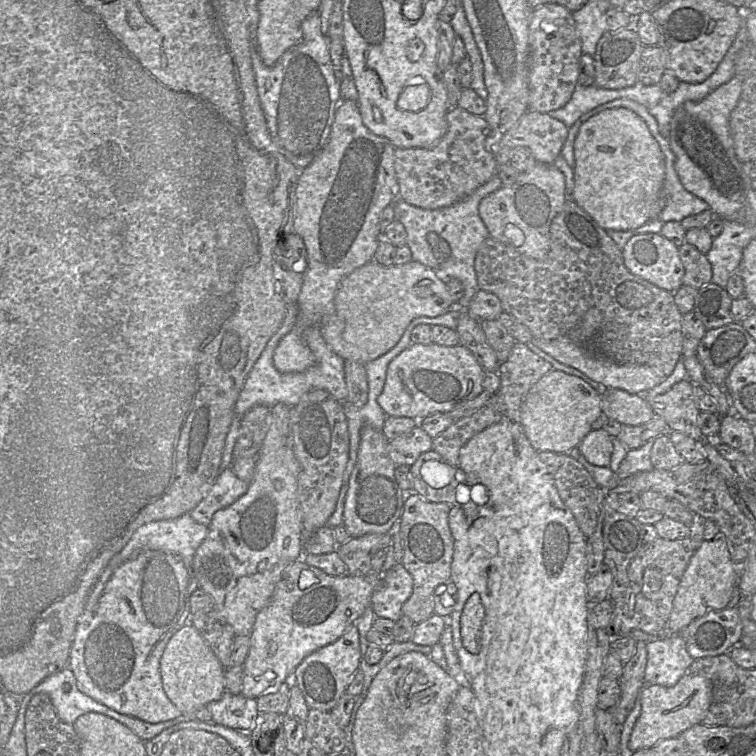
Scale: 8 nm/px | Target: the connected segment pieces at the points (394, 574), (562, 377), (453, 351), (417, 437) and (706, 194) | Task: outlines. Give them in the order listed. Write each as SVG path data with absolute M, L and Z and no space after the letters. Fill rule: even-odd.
M402 564L383 572L376 581L371 597L371 606L377 617L395 623L402 616L402 606L413 592L413 577Z
M552 369L548 374L543 376L536 384L534 384L528 393L525 395L522 404L521 404L521 426L523 428L524 434L526 435L527 439L533 446L533 448L537 452L554 452L556 454L567 454L572 449L577 448L577 446L580 444L582 439L592 430L592 424L594 421L596 421L600 415L602 414L601 411L601 395L593 389L587 382L582 380L581 378L567 374L563 371Z
M434 343L411 344L389 363L384 388L377 402L387 417L409 417L422 420L433 414L446 414L475 399L484 391L484 373L484 368L473 353L462 344L454 347Z
M418 424L404 435L390 441L389 455L396 466L412 466L419 456L433 450L433 439Z
M735 75L703 100L685 102L671 118L668 137L675 155L675 171L685 190L704 200L715 218L741 224L747 222L749 203L743 182L743 163L736 157L729 120L740 99L745 78Z

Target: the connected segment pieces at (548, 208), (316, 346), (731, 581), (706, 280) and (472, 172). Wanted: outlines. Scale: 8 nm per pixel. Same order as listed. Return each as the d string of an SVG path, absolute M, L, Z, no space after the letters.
M536 163L511 186L502 186L479 204L479 215L495 240L536 260L546 258L551 245L550 226L566 199L565 176L553 164Z
M310 326L303 331L303 339L316 359L316 363L303 372L284 374L275 368L273 364L273 354L281 339L281 335L275 334L269 340L248 374L235 405L236 417L241 418L248 410L257 405L265 405L271 408L277 404L284 404L288 407L293 407L307 394L315 390L325 390L334 399L347 401L348 390L345 382L345 360L336 355L329 348L321 334L320 327Z
M719 531L712 540L704 540L692 555L681 578L668 619L669 632L678 634L693 620L728 607L737 591L738 578L731 564L724 534Z
M684 243L679 247L679 256L685 268L683 285L700 289L711 283L712 267L705 254L694 245Z
M456 106L448 111L446 120L446 133L434 146L394 150L399 198L415 207L428 210L449 207L471 195L496 175L496 157L485 147L489 125L484 117Z

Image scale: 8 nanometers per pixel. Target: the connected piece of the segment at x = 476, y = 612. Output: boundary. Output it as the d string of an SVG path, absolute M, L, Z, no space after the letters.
M473 593L465 602L460 617L460 634L464 647L471 654L479 654L485 607L479 593Z

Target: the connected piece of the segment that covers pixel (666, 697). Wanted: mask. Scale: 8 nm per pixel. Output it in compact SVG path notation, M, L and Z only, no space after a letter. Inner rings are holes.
M688 672L672 687L645 685L640 691L641 712L629 739L629 749L635 752L650 748L662 740L678 737L690 727L700 724L707 714L711 699L711 681Z

